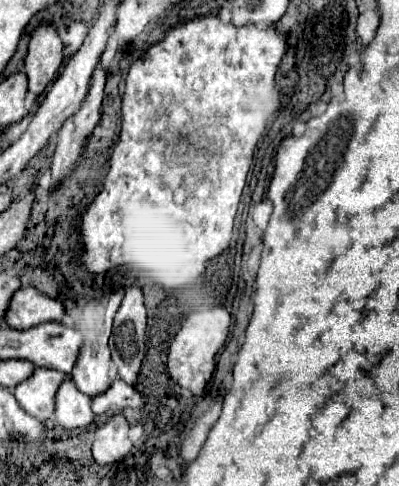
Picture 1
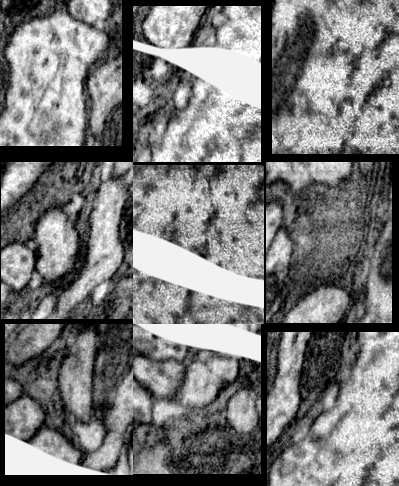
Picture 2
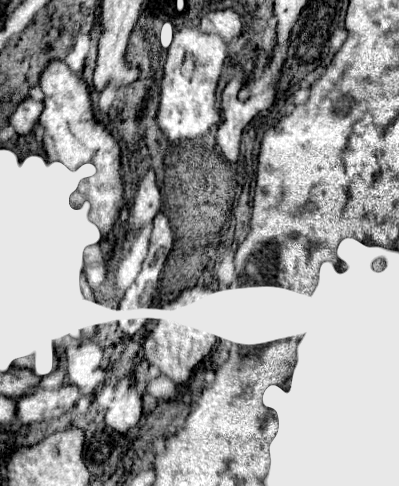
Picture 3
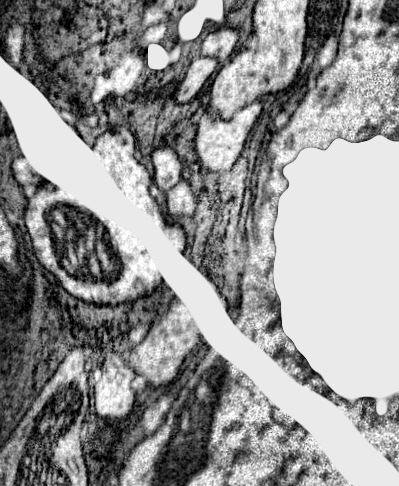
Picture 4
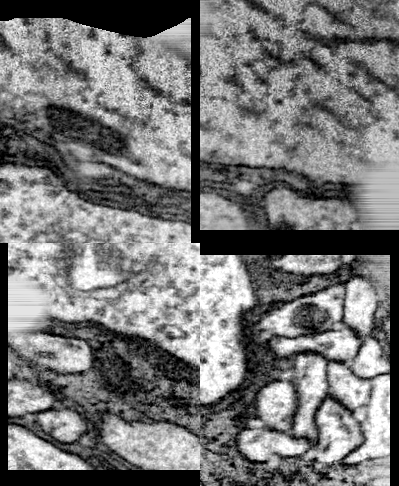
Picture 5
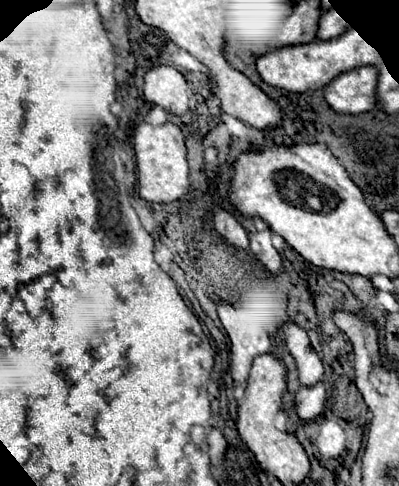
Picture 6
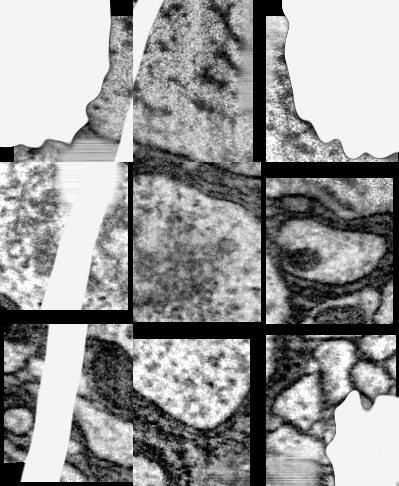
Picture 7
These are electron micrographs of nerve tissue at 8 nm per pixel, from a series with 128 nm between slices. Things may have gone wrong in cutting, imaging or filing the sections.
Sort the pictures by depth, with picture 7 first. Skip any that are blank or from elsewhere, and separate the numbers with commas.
7, 5, 1, 2, 3, 6, 4

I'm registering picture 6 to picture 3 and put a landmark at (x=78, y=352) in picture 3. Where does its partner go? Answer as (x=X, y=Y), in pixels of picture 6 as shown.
(x=235, y=94)

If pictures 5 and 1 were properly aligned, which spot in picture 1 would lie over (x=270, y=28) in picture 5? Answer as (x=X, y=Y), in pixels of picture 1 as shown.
(x=397, y=323)

